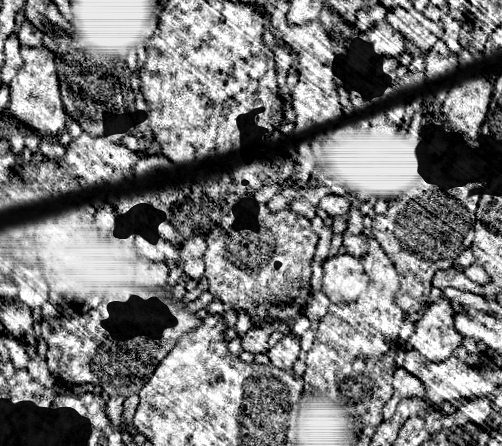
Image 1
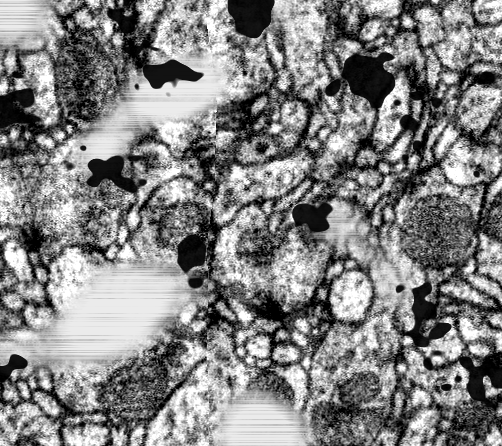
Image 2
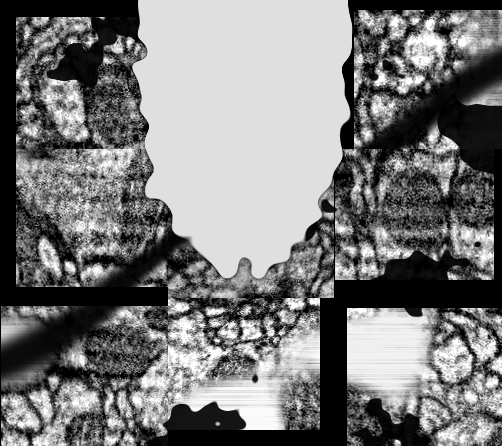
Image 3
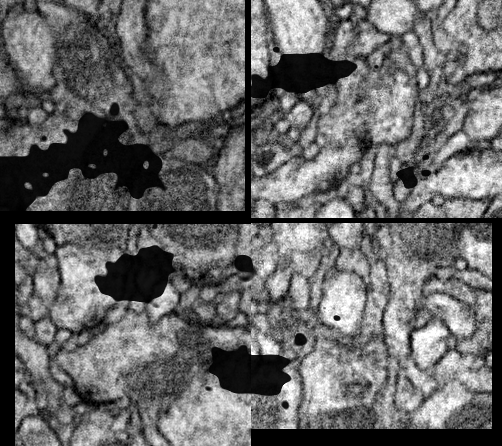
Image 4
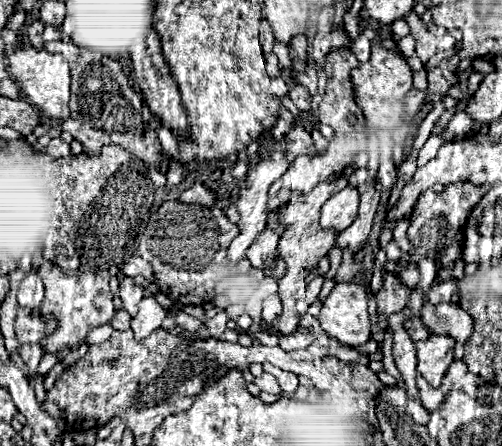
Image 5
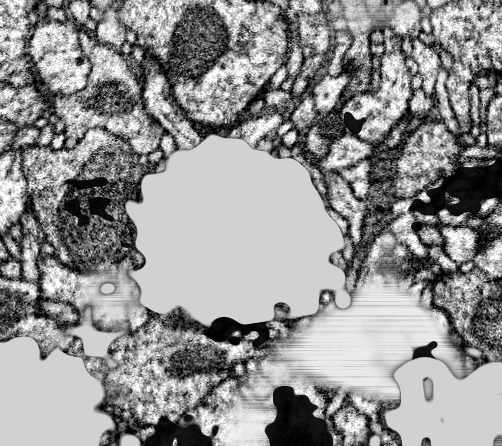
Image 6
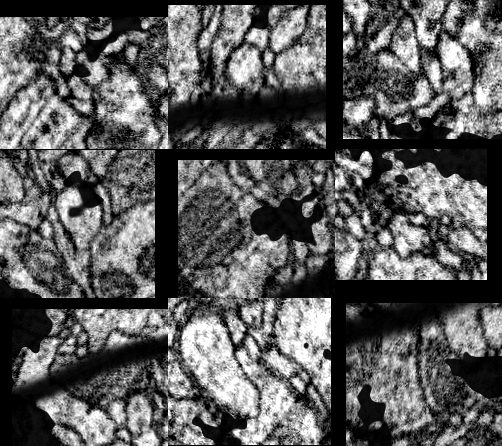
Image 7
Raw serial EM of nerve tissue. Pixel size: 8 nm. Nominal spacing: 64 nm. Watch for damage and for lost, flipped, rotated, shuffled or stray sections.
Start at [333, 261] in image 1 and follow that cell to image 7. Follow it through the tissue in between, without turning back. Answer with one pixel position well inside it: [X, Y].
[0, 178]

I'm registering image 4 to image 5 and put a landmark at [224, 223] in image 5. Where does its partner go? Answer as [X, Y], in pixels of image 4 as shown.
[210, 183]

